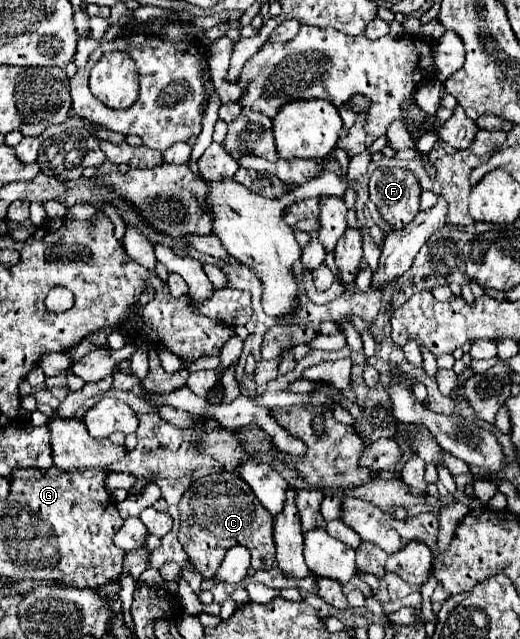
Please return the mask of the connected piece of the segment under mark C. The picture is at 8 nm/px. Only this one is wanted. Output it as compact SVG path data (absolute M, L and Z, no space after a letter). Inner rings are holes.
M216 471L190 485L190 489L180 499L180 533L178 541L184 545L194 567L212 579L226 555L234 545L242 545L252 555L254 569L270 569L276 561L276 545L272 539L272 515L256 503L256 495L248 483L240 481L234 471Z

